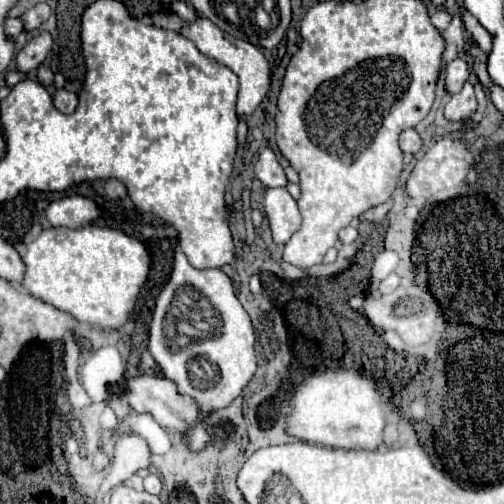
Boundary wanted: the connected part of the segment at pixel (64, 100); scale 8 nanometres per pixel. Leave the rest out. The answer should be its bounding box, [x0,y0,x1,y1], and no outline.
[53,90,77,114]

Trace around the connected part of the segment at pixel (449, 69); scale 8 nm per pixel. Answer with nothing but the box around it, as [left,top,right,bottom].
[445,58,469,94]

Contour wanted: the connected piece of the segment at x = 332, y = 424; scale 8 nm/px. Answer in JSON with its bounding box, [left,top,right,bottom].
[287,370,383,450]

